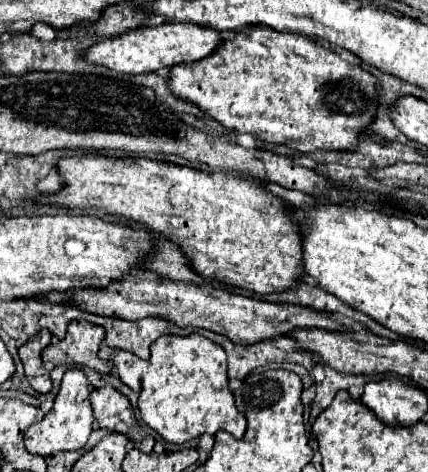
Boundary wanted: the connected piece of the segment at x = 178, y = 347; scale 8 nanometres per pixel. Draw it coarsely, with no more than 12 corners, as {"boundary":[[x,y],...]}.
{"boundary":[[166,335],[114,351],[142,421],[168,443],[244,437],[226,353]]}

